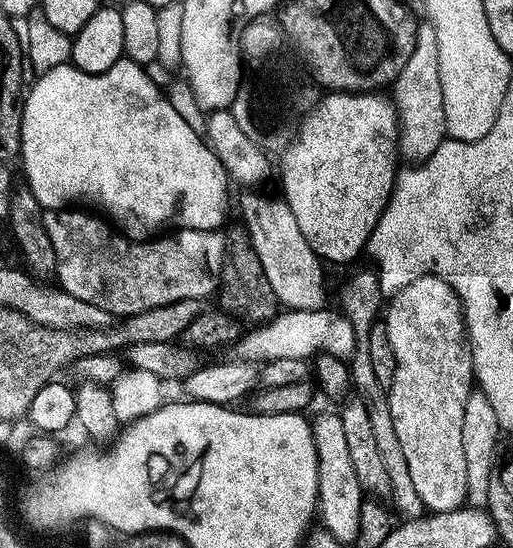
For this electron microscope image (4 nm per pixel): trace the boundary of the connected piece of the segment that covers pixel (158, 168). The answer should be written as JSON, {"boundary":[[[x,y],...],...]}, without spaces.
{"boundary":[[[123,57],[116,61],[116,65],[112,65],[112,69],[108,69],[107,71],[105,71],[104,73],[100,73],[99,75],[84,73],[79,67],[75,67],[69,62],[57,65],[54,69],[50,69],[48,72],[39,74],[37,78],[34,79],[36,81],[34,84],[31,85],[31,87],[29,84],[28,90],[25,92],[24,102],[22,105],[22,149],[20,152],[20,171],[21,174],[22,171],[24,174],[26,174],[26,179],[24,179],[25,186],[30,188],[30,192],[32,192],[32,194],[36,197],[36,201],[40,201],[40,205],[44,209],[66,209],[69,208],[71,205],[89,205],[91,208],[103,207],[103,209],[107,211],[107,213],[105,212],[105,214],[109,216],[109,218],[113,220],[115,224],[122,223],[123,228],[121,227],[121,230],[130,237],[137,236],[134,234],[136,234],[138,231],[138,223],[146,231],[152,230],[153,227],[166,226],[170,226],[166,228],[181,229],[184,231],[217,231],[223,226],[221,223],[224,222],[226,219],[226,185],[228,186],[227,173],[223,169],[220,161],[214,155],[214,151],[210,147],[210,144],[207,142],[207,140],[203,138],[201,134],[199,134],[198,136],[197,133],[194,132],[193,125],[190,124],[189,121],[186,120],[185,117],[182,116],[181,113],[178,112],[177,109],[174,108],[173,105],[170,104],[164,96],[162,96],[161,89],[158,88],[152,80],[150,80],[150,75],[146,71],[149,70],[147,70],[147,68],[143,66],[143,64],[133,63],[132,60]]]}

